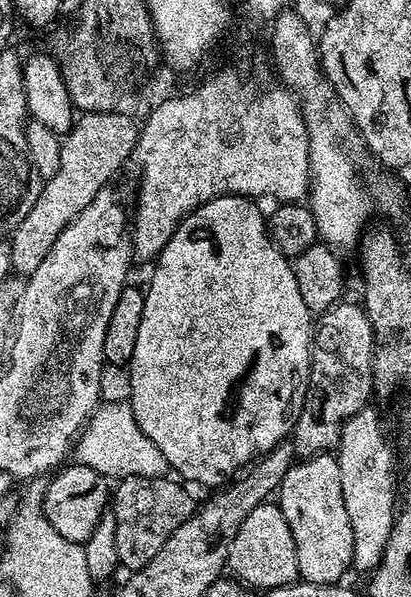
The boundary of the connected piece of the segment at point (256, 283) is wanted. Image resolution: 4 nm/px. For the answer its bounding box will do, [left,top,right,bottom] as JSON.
[127,194,315,487]

